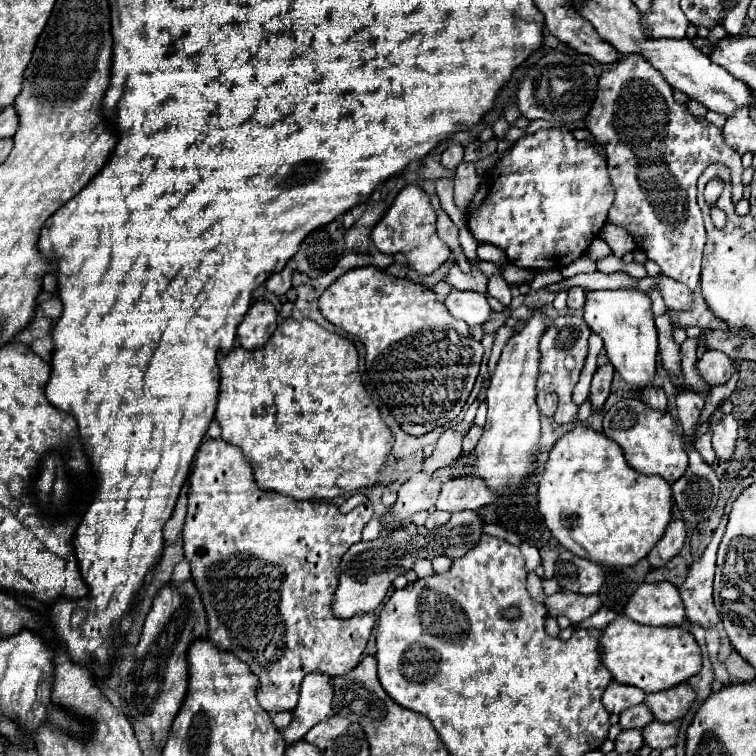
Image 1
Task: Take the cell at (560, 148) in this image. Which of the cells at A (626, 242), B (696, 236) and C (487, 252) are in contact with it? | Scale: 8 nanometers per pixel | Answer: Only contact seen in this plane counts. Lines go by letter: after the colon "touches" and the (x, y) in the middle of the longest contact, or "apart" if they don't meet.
A: touches (602, 227)
B: touches (612, 186)
C: touches (497, 247)

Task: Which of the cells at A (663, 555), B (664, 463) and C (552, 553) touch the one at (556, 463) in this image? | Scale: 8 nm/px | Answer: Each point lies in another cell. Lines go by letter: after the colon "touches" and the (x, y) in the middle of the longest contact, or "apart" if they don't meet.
A: touches (660, 539)
B: touches (627, 460)
C: touches (559, 543)

